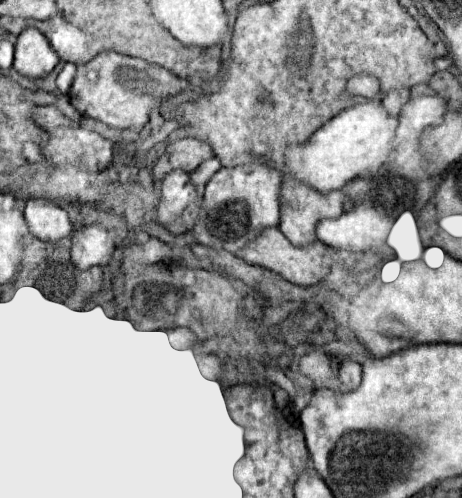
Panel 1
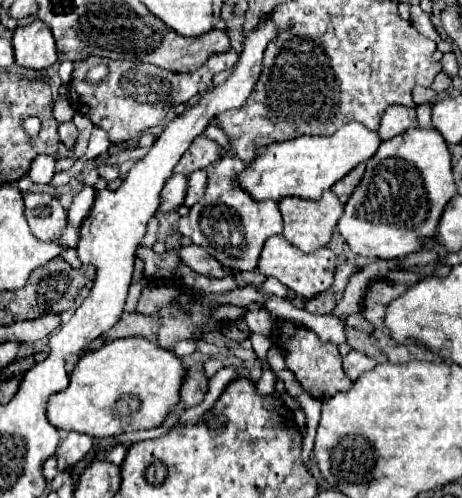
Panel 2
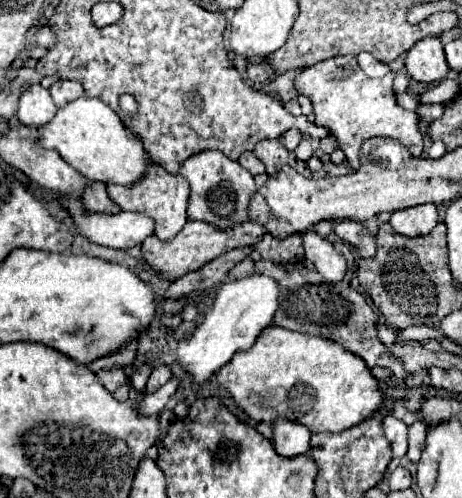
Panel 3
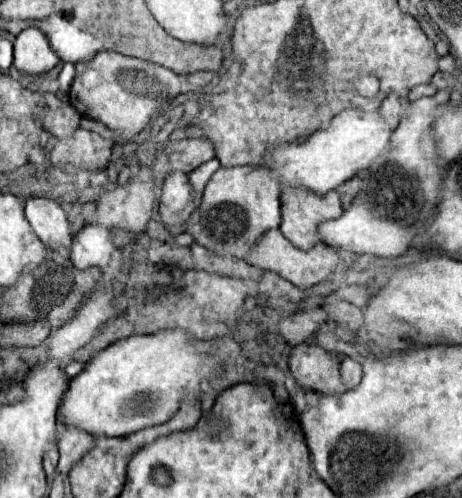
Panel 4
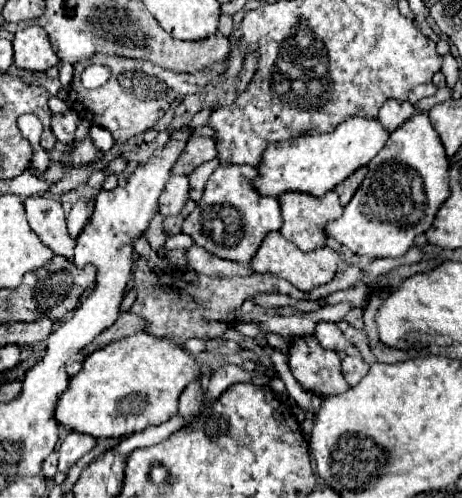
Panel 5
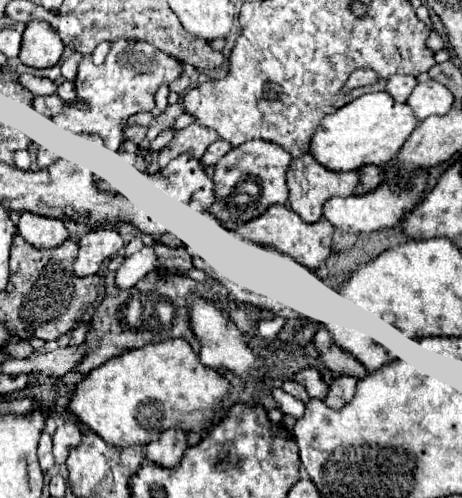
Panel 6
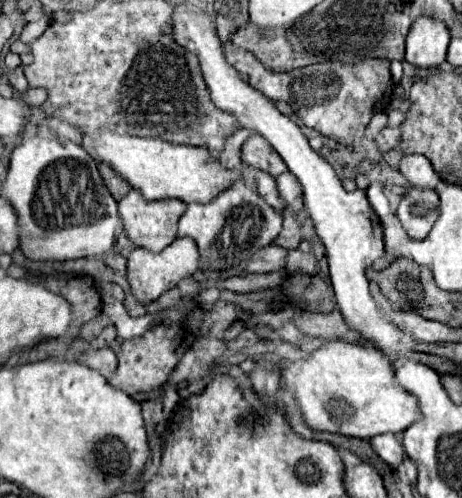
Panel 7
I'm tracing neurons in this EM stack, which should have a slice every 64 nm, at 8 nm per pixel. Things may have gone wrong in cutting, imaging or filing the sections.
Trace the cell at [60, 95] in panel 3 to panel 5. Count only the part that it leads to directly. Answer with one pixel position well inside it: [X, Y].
[394, 114]

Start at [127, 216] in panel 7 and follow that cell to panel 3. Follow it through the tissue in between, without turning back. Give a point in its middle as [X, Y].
[161, 195]

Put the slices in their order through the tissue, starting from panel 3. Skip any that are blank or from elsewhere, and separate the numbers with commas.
3, 6, 1, 4, 5, 2, 7

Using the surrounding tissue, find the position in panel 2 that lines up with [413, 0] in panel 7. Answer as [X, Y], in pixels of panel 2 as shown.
[48, 0]

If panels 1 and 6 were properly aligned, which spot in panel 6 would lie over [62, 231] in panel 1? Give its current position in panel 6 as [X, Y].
[57, 241]

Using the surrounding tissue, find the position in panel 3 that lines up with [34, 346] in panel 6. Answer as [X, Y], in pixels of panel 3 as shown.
[423, 337]

